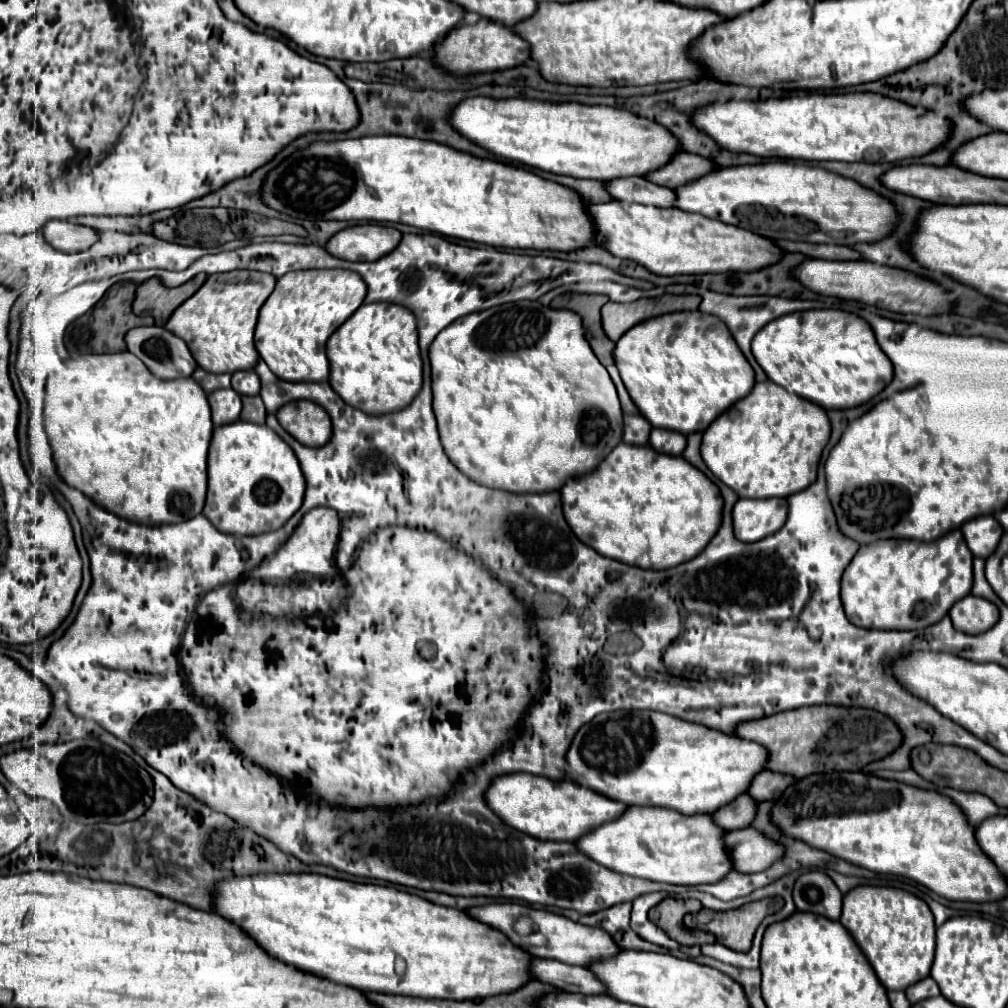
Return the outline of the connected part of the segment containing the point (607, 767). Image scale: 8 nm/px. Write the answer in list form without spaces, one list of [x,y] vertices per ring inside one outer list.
[[[612,711],[600,713],[580,727],[566,755],[570,777],[624,805],[658,805],[670,807],[684,815],[714,813],[738,795],[746,793],[752,779],[764,769],[768,751],[760,743],[738,739],[698,723],[690,723],[660,711]]]

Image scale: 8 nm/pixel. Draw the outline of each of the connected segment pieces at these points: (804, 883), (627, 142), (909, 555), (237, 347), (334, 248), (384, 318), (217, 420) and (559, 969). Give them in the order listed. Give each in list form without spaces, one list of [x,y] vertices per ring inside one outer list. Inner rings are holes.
[[[808,871],[794,883],[794,905],[798,911],[838,919],[842,911],[842,893],[822,871]]]
[[[470,97],[454,107],[450,119],[464,137],[498,157],[578,179],[642,177],[664,167],[680,151],[680,141],[664,125],[606,105]]]
[[[956,529],[932,543],[920,543],[912,539],[884,539],[862,545],[842,575],[842,605],[848,621],[856,627],[882,631],[918,631],[938,623],[944,615],[948,615],[950,607],[966,597],[970,589],[972,553],[964,543],[962,531]]]
[[[230,271],[216,273],[182,303],[166,323],[166,329],[184,339],[198,367],[212,373],[234,373],[242,369],[254,369],[258,363],[258,351],[254,347],[254,327],[258,311],[274,291],[276,277],[258,271]]]
[[[354,225],[336,233],[326,249],[334,257],[346,261],[376,261],[394,251],[402,239],[402,233],[384,225]]]
[[[364,303],[326,343],[330,385],[344,403],[372,415],[400,411],[422,387],[422,359],[414,315],[394,303]]]
[[[234,389],[212,391],[208,395],[208,403],[212,407],[212,421],[216,427],[238,421],[240,411],[242,411],[242,401]]]
[[[534,959],[532,975],[538,981],[550,983],[568,993],[580,993],[580,995],[604,995],[606,993],[604,983],[600,983],[600,979],[596,979],[596,975],[592,975],[590,969],[566,965],[554,959]]]

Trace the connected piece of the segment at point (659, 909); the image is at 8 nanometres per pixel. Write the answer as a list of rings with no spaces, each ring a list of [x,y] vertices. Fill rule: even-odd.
[[[666,897],[662,899],[656,907],[650,909],[650,919],[658,927],[666,931],[668,937],[678,941],[680,945],[704,945],[704,943],[714,943],[716,937],[704,931],[688,931],[684,927],[684,915],[686,913],[696,913],[700,911],[702,905],[696,899],[672,899]]]

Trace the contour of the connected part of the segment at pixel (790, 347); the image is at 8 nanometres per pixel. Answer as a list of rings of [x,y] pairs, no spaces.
[[[810,309],[774,319],[752,341],[752,353],[770,381],[824,409],[858,407],[878,395],[894,377],[892,361],[876,343],[872,327],[862,317],[846,313],[842,309]]]

